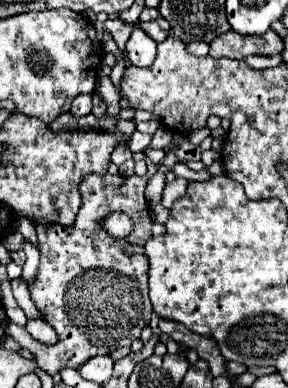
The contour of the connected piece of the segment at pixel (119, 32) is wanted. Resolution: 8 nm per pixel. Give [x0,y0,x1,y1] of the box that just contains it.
[104,18,137,52]

